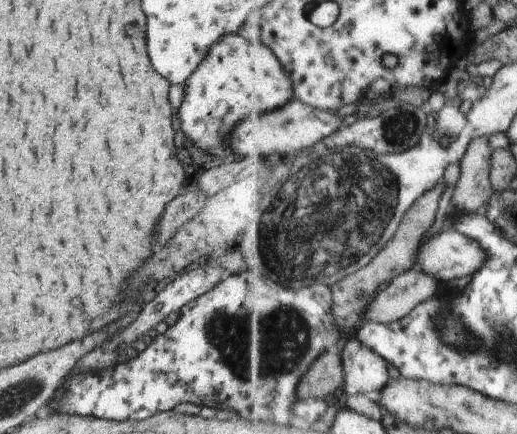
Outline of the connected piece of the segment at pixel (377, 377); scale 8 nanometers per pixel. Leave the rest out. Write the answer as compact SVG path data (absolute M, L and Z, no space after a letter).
M359 338L345 340L341 348L347 381L346 395L370 394L377 396L396 373L380 353L367 347Z

